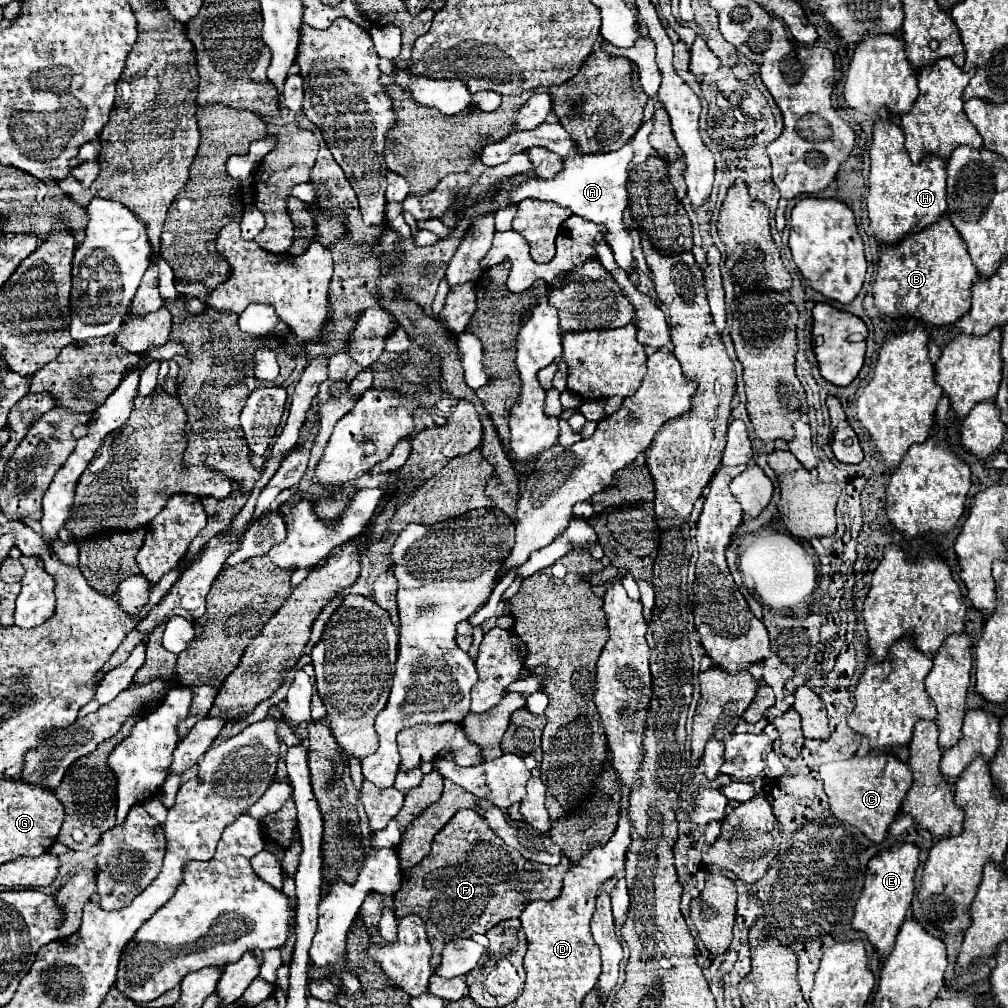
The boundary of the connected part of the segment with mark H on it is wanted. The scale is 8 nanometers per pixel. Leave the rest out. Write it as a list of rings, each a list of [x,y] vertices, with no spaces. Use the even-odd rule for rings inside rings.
[[[890,118],[876,120],[872,134],[870,192],[866,198],[870,228],[878,242],[894,244],[906,234],[930,226],[946,212],[946,160],[926,154],[920,164],[912,164],[904,148],[904,130]]]

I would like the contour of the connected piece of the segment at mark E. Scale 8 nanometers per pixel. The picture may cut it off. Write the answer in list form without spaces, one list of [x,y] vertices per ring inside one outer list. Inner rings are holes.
[[[916,844],[892,846],[886,850],[880,850],[868,862],[866,884],[864,884],[862,896],[856,902],[852,926],[868,934],[872,946],[880,952],[882,958],[886,958],[894,950],[896,934],[900,930],[900,924],[906,920],[906,912],[914,896],[914,874],[918,870],[918,852],[920,850]]]

